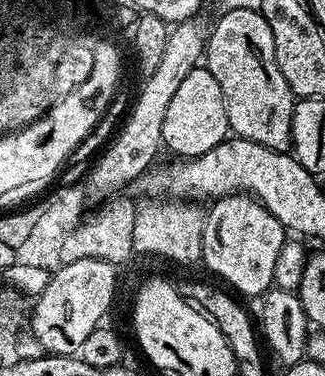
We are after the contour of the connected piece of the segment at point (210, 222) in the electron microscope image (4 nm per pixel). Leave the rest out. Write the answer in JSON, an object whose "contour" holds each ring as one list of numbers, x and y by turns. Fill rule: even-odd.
{"contour":[[243,192,229,193,226,197,218,197,212,202,213,205,204,214,201,226,203,235,201,236,201,261,217,277,222,277,226,281,224,284,230,290,238,294,246,293,254,299,260,298,269,292,273,285,275,275,275,259,279,259,279,251,287,240,287,230,285,226,263,207,260,201,254,199,250,194]]}

